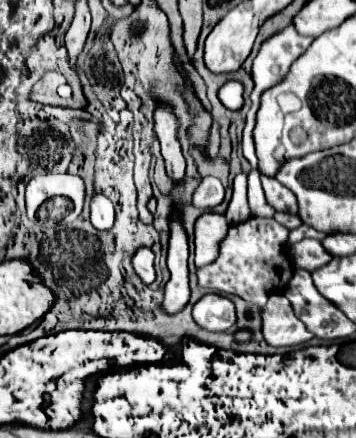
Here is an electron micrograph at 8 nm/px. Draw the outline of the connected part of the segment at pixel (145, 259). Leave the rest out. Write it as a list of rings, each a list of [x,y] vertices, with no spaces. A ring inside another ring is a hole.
[[[138,248],[130,262],[142,282],[154,282],[154,254],[150,248]]]

